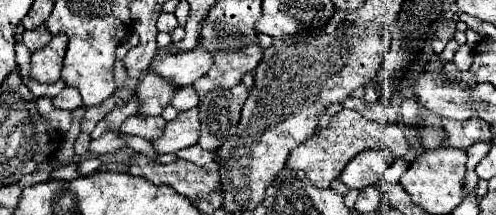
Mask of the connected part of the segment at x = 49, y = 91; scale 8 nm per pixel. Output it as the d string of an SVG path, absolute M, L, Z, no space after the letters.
M22 77L22 83L30 87L30 91L32 91L32 95L36 99L40 99L40 97L56 97L64 89L64 81L58 81L54 85L40 85L40 83L36 83L30 77Z

